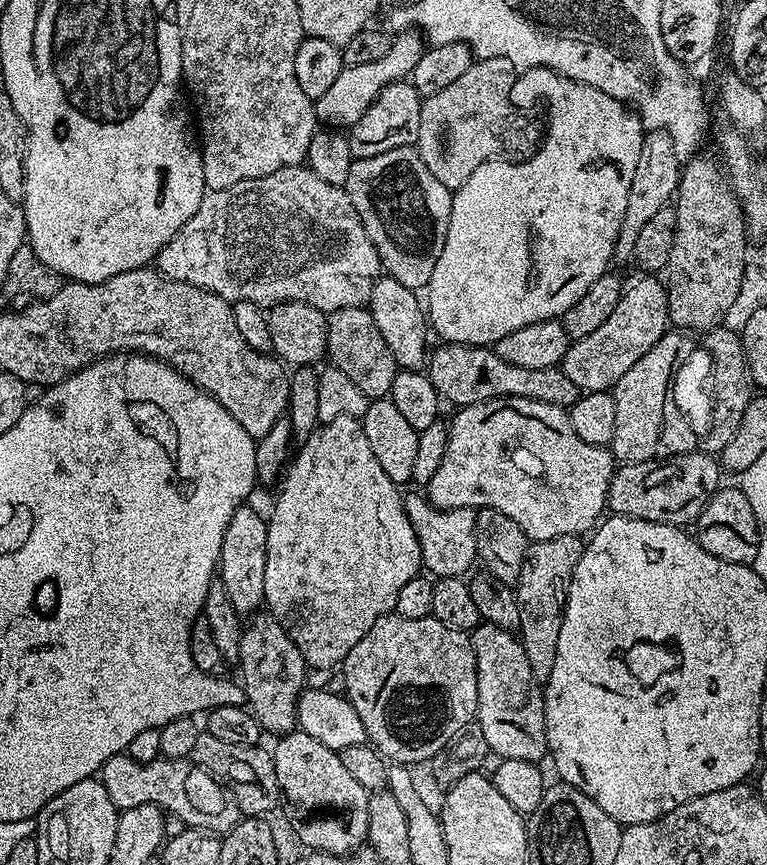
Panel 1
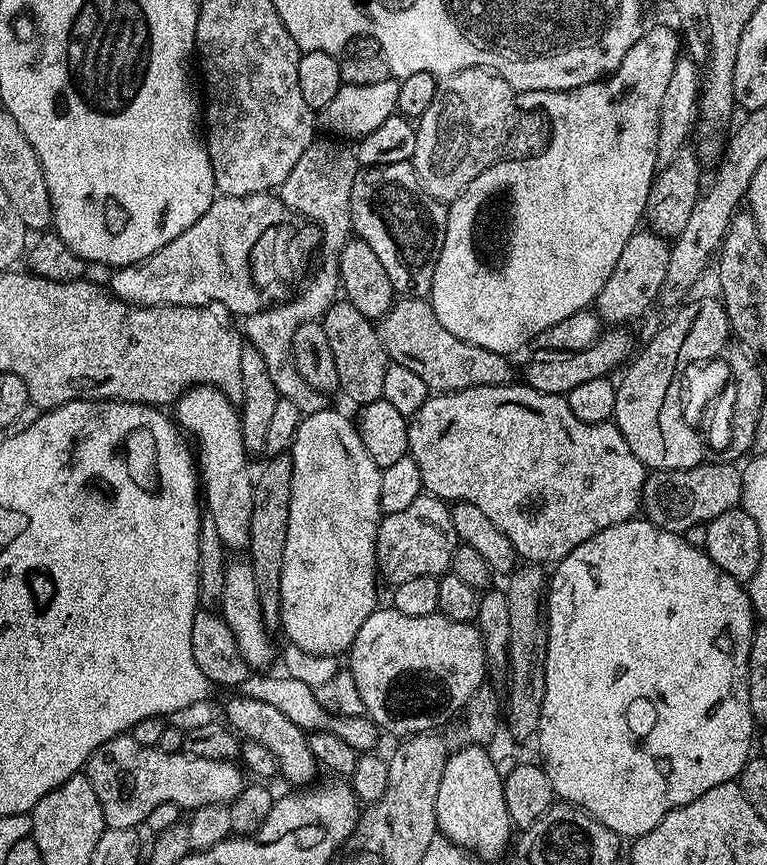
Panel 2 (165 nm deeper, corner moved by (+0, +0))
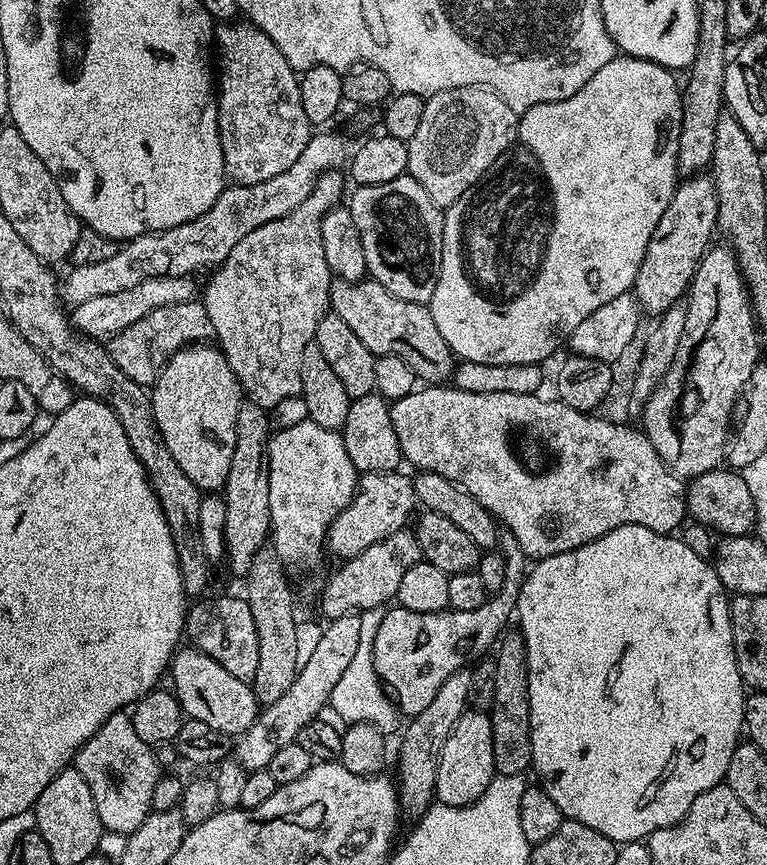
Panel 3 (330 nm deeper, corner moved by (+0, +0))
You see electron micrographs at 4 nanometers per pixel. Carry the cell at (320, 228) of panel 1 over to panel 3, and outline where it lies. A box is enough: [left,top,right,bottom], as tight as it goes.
[71,276,198,342]

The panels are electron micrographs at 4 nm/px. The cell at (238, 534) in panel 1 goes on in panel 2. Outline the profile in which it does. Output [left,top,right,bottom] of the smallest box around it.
[174,384,254,554]

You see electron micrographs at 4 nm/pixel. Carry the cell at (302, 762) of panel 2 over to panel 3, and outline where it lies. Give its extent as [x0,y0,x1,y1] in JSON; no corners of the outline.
[170,646,258,738]

